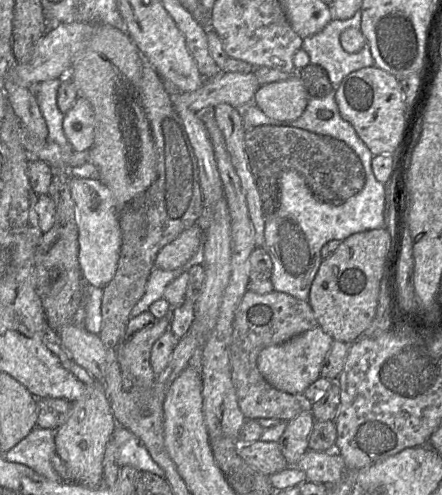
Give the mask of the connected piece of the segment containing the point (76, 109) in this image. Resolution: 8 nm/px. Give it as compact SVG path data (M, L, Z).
M78 96L74 106L64 114L63 130L75 151L87 151L94 142L95 118L89 101Z

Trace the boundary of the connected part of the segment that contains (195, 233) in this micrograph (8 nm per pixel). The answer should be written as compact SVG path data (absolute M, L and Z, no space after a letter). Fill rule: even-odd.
M198 224L191 226L157 253L155 267L166 271L181 267L196 253L203 240L204 233Z

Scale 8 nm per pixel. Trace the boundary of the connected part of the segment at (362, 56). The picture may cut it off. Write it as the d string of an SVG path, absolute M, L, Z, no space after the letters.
M361 9L349 19L333 18L323 30L303 39L301 48L308 53L310 64L319 65L327 71L335 90L349 73L364 67L376 66L367 41L356 53L346 52L340 43L340 35L345 29L361 28L361 18Z

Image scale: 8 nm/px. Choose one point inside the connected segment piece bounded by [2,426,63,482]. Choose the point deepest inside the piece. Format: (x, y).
(35, 450)

